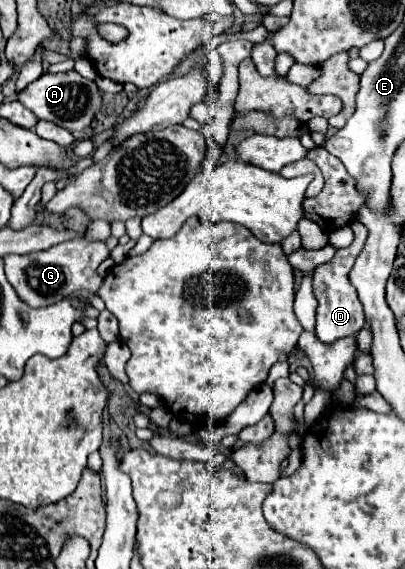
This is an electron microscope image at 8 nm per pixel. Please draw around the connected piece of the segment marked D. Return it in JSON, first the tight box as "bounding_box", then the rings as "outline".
{"bounding_box":[313,221,367,343],"outline":[[[351,221],[349,227],[355,233],[355,239],[349,247],[345,249],[337,249],[335,257],[329,263],[323,263],[315,269],[315,279],[313,279],[313,295],[317,299],[317,327],[315,327],[315,335],[319,341],[323,343],[333,343],[341,337],[353,337],[359,329],[363,329],[365,325],[365,317],[363,317],[363,307],[359,303],[357,297],[357,289],[349,283],[349,271],[357,259],[357,255],[363,251],[365,241],[367,241],[367,229],[361,221]]]}

